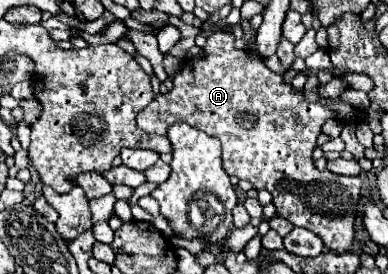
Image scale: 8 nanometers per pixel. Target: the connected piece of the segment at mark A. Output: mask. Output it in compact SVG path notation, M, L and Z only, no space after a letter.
M216 32L208 38L204 56L182 62L182 68L174 74L174 88L168 94L158 94L136 122L150 134L166 134L174 122L188 122L216 136L222 142L222 162L228 176L248 180L256 190L268 190L278 216L318 234L328 250L346 252L354 242L354 218L362 180L358 176L320 172L312 160L314 142L326 120L356 124L364 120L364 110L356 110L340 100L346 88L346 80L332 78L318 86L320 98L330 98L332 102L308 102L304 92L294 90L290 82L270 72L260 54L238 50L232 34Z

